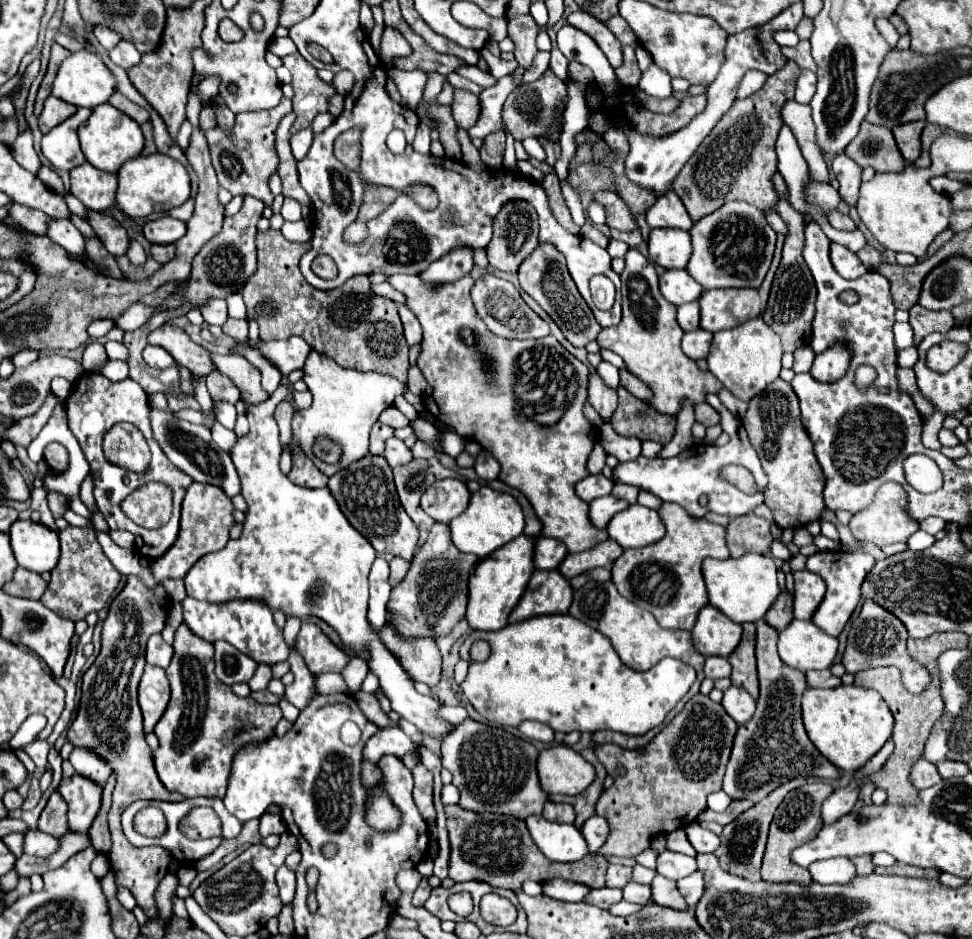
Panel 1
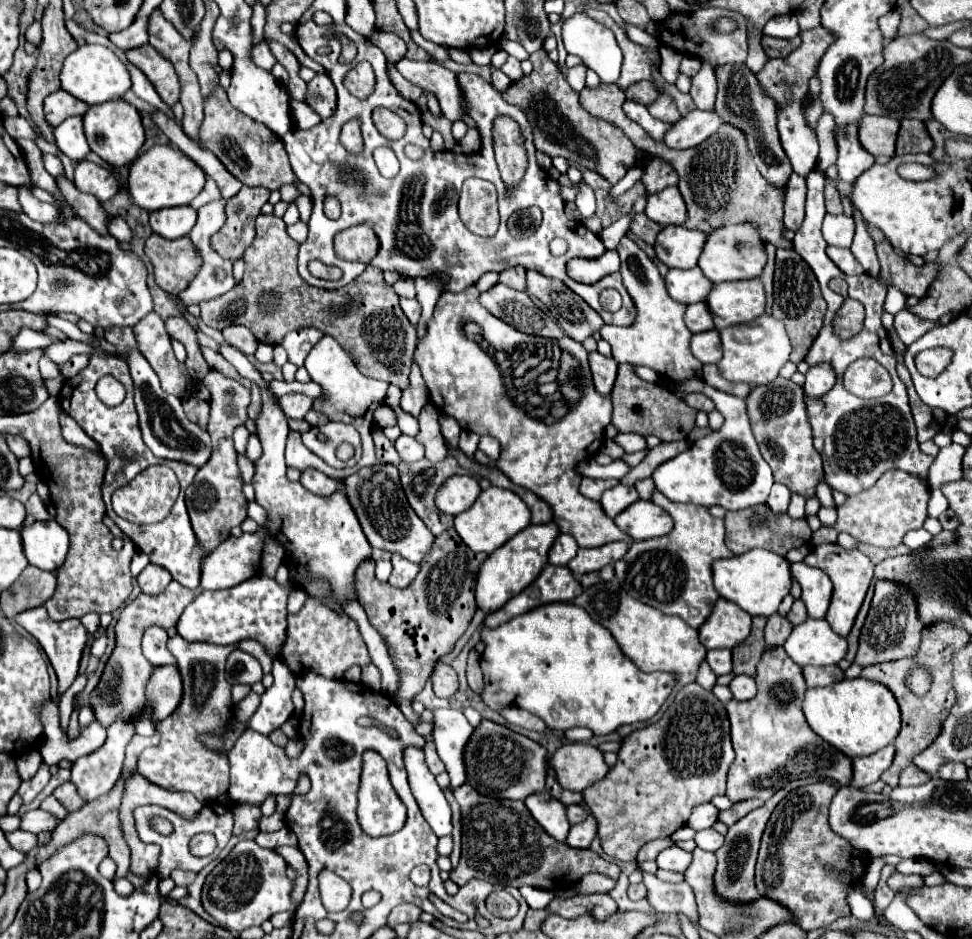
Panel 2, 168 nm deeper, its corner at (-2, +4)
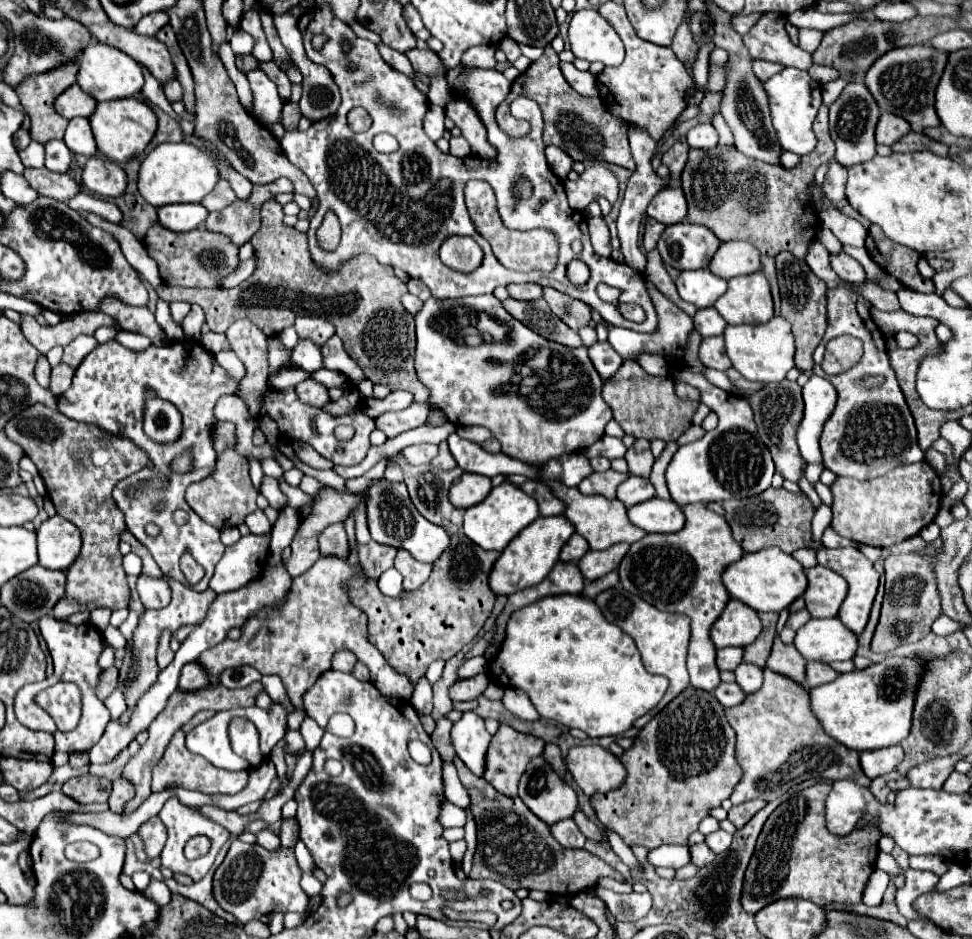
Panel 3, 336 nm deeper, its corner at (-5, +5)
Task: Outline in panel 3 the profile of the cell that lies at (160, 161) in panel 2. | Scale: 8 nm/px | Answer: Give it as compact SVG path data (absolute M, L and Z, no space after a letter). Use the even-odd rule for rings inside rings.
M185 142L159 144L155 150L149 152L139 170L139 192L155 208L177 202L201 202L203 196L207 196L217 182L219 170L215 160L211 160L211 156L199 146Z

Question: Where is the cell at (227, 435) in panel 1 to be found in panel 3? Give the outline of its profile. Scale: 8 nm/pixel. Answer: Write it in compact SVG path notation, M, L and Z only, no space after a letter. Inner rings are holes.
M263 478L263 484L261 484L261 494L269 500L269 504L275 508L275 510L283 510L287 506L287 496L283 496L279 484L275 478Z

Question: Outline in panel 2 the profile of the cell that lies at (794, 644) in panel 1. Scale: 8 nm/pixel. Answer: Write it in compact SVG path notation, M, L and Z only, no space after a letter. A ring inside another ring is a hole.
M806 619L784 643L788 657L800 667L834 665L846 655L846 647L846 639L836 635L826 619Z

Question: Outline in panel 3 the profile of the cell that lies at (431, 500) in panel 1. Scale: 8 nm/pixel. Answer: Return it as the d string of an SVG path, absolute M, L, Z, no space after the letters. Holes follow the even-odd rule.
M463 474L449 490L449 500L455 508L469 508L479 504L491 492L491 478L479 474Z

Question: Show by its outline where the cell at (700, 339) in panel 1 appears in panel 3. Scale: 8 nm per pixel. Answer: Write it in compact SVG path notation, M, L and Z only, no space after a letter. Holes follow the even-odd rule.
M713 336L713 338L705 338L699 346L699 360L707 366L707 368L715 368L715 370L729 370L731 368L731 360L727 358L725 352L725 342L723 336Z

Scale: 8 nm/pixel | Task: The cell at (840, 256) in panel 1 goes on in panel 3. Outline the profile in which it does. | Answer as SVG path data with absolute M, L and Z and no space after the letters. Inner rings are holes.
M845 252L831 256L831 268L839 274L839 278L843 278L847 282L863 282L865 280L863 266L857 260L849 258Z

